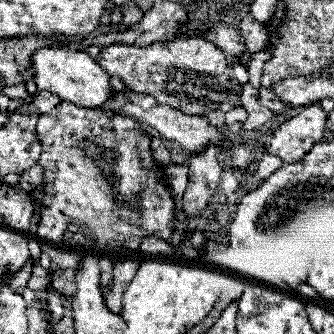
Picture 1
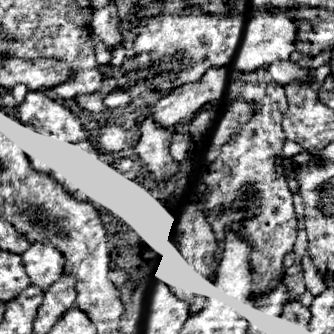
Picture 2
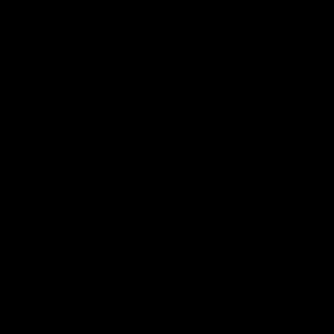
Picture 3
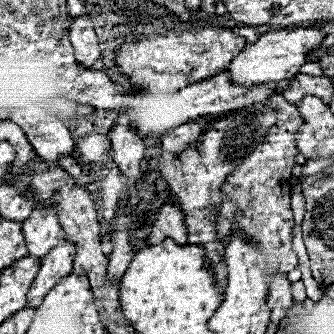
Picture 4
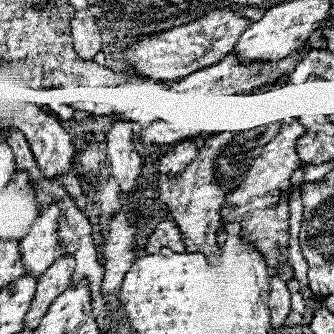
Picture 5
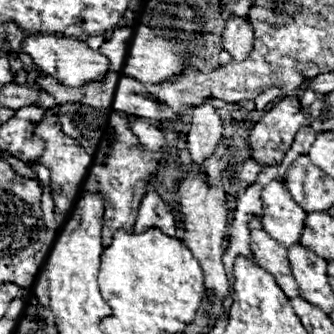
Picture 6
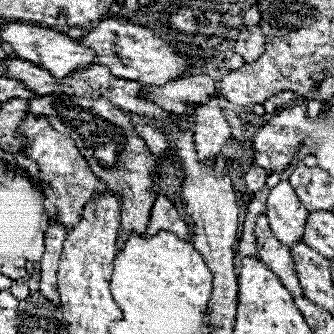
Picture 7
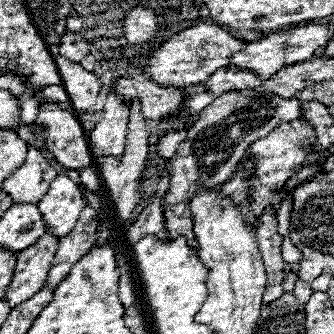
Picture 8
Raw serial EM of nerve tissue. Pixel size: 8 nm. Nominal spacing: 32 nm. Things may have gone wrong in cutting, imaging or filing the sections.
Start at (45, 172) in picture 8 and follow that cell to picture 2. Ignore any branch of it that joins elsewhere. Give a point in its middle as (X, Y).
(2, 234)

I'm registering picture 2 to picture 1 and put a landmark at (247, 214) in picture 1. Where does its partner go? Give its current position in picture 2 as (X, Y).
(87, 224)

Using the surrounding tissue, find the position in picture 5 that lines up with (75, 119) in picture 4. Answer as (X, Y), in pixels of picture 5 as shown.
(74, 124)

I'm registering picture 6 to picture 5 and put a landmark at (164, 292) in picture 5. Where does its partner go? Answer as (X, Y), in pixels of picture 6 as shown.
(159, 285)

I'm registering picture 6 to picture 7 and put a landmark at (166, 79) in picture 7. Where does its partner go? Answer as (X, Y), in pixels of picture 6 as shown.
(158, 75)

